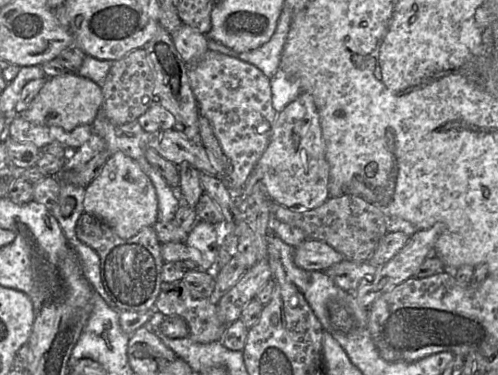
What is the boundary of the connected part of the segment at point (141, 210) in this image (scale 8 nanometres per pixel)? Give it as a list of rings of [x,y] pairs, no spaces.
[[[123,152],[111,155],[100,174],[87,187],[84,200],[85,213],[101,219],[123,239],[136,236],[145,227],[158,221],[158,199],[148,176],[132,158]]]

